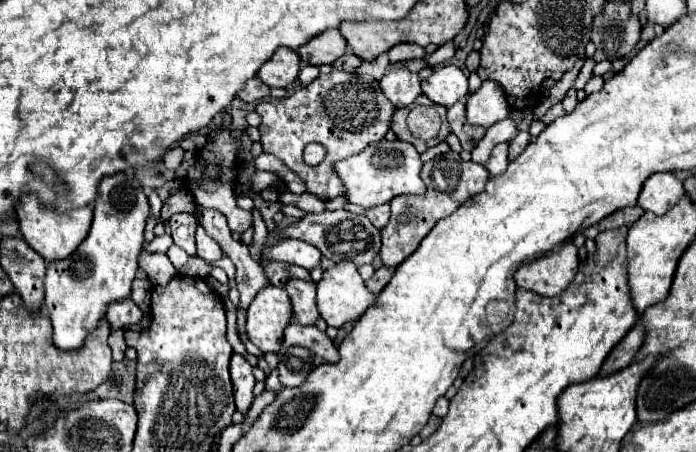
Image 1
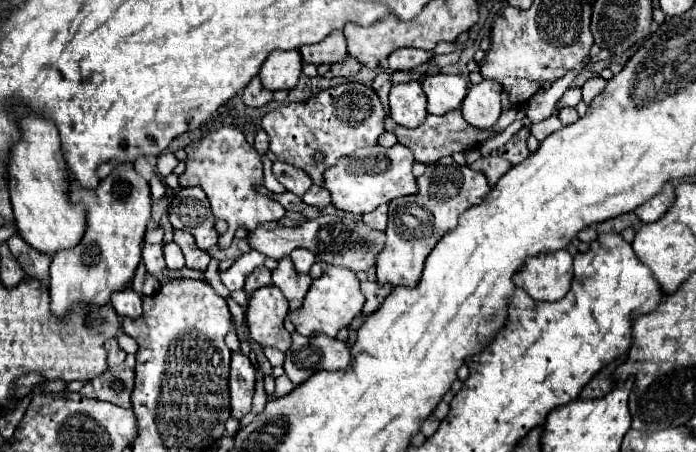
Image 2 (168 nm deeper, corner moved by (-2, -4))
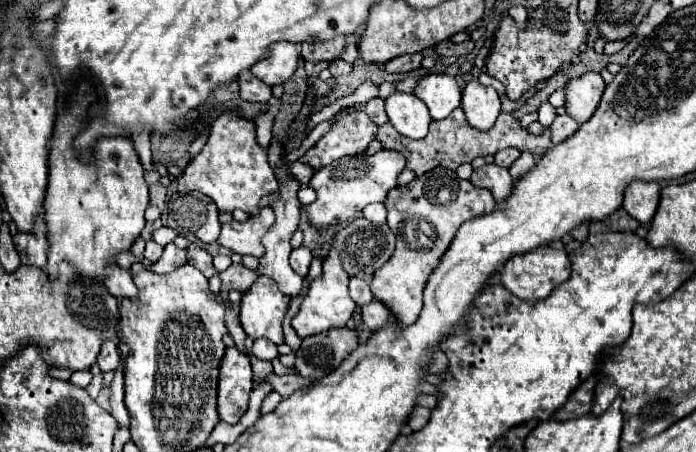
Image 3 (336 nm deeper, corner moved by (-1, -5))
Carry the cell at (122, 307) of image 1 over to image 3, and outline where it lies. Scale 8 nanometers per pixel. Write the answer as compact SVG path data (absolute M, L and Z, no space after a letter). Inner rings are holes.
M116 264L108 266L104 270L104 286L116 298L134 298L138 292L132 278L130 278L130 272L116 266Z

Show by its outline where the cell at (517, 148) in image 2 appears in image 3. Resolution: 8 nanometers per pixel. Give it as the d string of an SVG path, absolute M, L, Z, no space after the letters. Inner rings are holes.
M506 148L506 150L500 150L494 154L494 162L502 168L510 168L510 164L518 158L520 158L520 150L514 150L514 148Z

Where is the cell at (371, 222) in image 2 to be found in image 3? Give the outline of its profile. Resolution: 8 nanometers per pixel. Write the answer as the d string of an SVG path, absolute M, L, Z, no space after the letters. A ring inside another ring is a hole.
M368 204L364 210L362 210L362 214L364 214L364 218L366 220L370 220L370 222L374 222L374 224L382 224L382 222L386 222L386 208L384 208L384 204Z

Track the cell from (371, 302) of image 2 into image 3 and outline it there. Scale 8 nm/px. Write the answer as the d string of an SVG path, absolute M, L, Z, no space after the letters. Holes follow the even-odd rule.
M372 300L370 304L362 306L362 320L372 332L384 328L388 324L388 318L390 318L390 310L382 306L382 302L378 300Z

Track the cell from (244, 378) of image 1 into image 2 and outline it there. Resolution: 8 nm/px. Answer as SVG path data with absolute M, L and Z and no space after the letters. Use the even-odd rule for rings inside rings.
M241 351L231 357L231 377L229 377L229 393L231 393L231 417L241 419L251 411L251 399L255 393L255 367L249 357Z

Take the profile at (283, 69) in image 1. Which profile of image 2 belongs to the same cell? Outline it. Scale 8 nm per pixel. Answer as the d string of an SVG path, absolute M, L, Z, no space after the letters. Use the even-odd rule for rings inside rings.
M273 51L263 63L259 79L269 91L289 91L297 85L301 69L303 61L299 51Z

